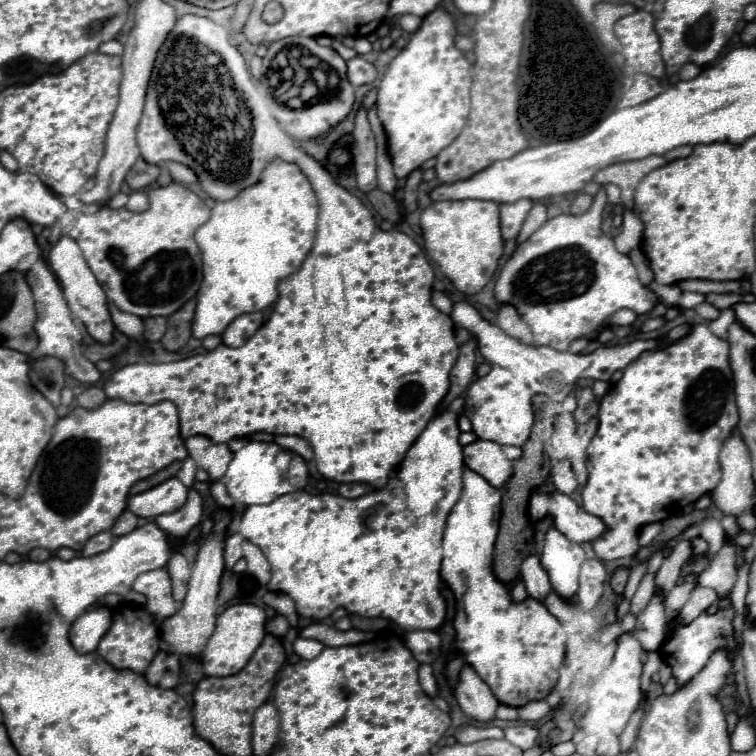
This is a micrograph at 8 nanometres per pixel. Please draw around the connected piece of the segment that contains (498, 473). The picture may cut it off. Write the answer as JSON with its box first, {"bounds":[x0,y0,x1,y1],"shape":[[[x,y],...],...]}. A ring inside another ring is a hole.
{"bounds":[464,440,512,488],"shape":[[[474,440],[472,444],[464,446],[464,464],[472,472],[484,476],[494,488],[502,488],[510,476],[512,462],[504,456],[496,442]]]}

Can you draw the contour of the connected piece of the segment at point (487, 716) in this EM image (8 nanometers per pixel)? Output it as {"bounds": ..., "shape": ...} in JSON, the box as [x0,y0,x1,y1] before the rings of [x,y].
{"bounds":[456,666,500,722],"shape":[[[468,666],[460,672],[460,682],[456,686],[456,700],[462,712],[476,722],[492,722],[496,718],[496,708],[500,706],[490,688]]]}

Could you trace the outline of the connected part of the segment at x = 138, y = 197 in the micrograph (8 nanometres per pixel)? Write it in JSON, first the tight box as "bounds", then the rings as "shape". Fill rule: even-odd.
{"bounds":[126,190,148,212],"shape":[[[140,190],[138,192],[132,192],[126,208],[130,212],[144,212],[148,208],[148,196],[146,196],[146,192],[140,192]]]}

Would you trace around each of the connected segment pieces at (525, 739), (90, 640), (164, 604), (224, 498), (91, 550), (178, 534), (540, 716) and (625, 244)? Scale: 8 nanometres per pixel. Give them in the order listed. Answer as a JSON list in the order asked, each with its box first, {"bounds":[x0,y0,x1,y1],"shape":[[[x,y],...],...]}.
[{"bounds":[504,724,538,750],"shape":[[[512,724],[512,726],[508,726],[508,728],[504,730],[504,738],[506,738],[510,744],[518,746],[520,750],[528,750],[528,748],[534,744],[536,736],[538,736],[538,730],[534,730],[534,728],[528,726],[528,724]]]},{"bounds":[70,606,110,654],"shape":[[[96,606],[74,620],[70,628],[70,642],[80,654],[94,652],[108,628],[110,628],[110,610],[106,606]]]},{"bounds":[134,568,176,622],"shape":[[[166,568],[140,574],[134,582],[134,590],[146,596],[148,608],[158,622],[164,622],[176,612],[176,602],[172,598],[170,578],[168,578]]]},{"bounds":[210,480,234,508],"shape":[[[216,480],[216,482],[210,484],[210,492],[212,492],[214,500],[216,500],[220,506],[224,506],[224,508],[234,508],[234,500],[228,496],[228,492],[226,492],[226,488],[224,488],[224,484],[222,484],[220,480]]]},{"bounds":[82,532,116,556],"shape":[[[100,532],[100,534],[96,534],[96,536],[92,536],[92,538],[88,540],[88,544],[86,544],[84,550],[82,550],[82,556],[100,554],[100,552],[108,550],[108,548],[114,544],[114,540],[116,540],[116,536],[114,536],[112,532]]]},{"bounds":[156,488,202,538],"shape":[[[190,488],[188,490],[188,502],[178,508],[176,512],[168,512],[168,514],[162,514],[156,518],[156,524],[168,532],[170,538],[184,538],[194,526],[200,524],[200,518],[202,518],[202,496]]]},{"bounds":[518,700,552,722],"shape":[[[544,700],[530,702],[530,704],[526,704],[524,708],[518,710],[520,720],[524,720],[524,722],[538,722],[538,720],[544,720],[550,712],[552,712],[552,708],[550,708],[548,702],[544,702]]]},{"bounds":[614,210,642,254],"shape":[[[626,210],[624,212],[624,222],[620,232],[614,236],[614,244],[620,252],[628,254],[632,248],[636,248],[640,244],[642,238],[642,222],[638,220],[634,210]]]}]

